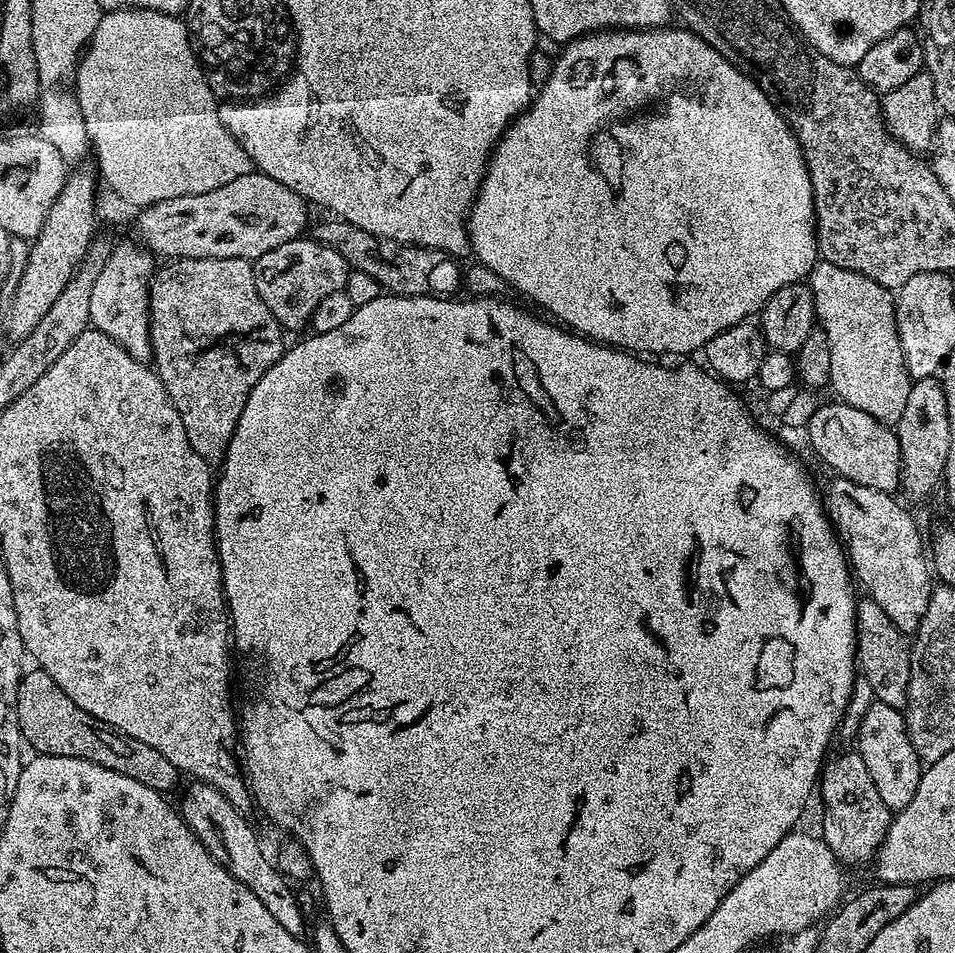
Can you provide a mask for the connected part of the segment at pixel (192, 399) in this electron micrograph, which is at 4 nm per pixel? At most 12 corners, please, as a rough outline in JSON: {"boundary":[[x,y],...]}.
{"boundary":[[242,258],[152,277],[154,371],[221,463],[285,329]]}

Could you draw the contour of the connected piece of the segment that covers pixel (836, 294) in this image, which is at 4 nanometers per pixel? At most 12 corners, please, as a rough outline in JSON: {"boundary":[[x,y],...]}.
{"boundary":[[823,259],[830,388],[895,426],[912,380],[893,293]]}

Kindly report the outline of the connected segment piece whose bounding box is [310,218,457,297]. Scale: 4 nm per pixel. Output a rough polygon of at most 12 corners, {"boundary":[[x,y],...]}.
{"boundary":[[339,218],[311,239],[394,296],[443,297],[453,257],[381,240]]}

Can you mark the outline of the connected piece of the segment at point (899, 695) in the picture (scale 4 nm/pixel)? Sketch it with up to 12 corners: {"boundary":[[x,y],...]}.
{"boundary":[[871,598],[856,606],[856,658],[875,699],[903,709],[910,644]]}

